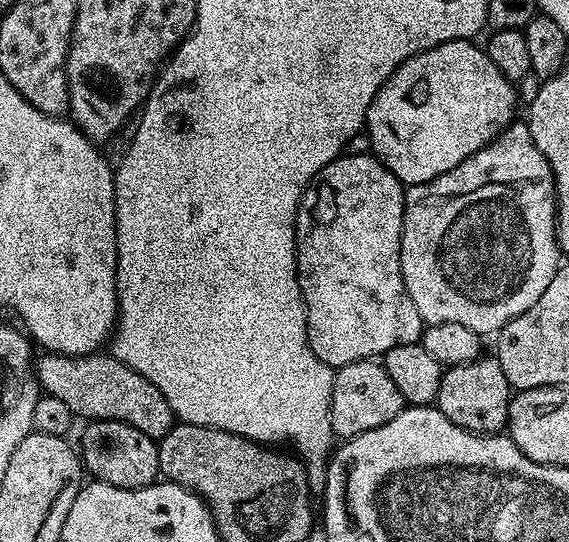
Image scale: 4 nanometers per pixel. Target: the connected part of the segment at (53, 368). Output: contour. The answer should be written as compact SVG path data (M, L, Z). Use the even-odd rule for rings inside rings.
M44 353L41 356L41 359L39 356L34 363L34 376L41 392L66 401L66 405L70 405L73 416L80 418L81 415L81 420L84 421L94 419L122 421L126 425L134 425L134 429L142 429L142 433L146 433L151 439L157 441L174 426L174 416L166 397L162 397L162 393L158 393L156 386L146 381L146 377L142 377L142 373L130 369L124 363L119 363L117 359L112 358L111 354L93 353L69 357Z

